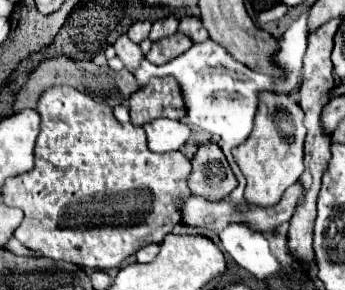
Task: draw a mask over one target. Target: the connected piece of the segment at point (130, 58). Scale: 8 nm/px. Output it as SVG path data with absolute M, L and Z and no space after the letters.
M126 34L114 42L114 48L116 48L116 56L124 62L124 68L128 70L136 70L136 66L140 66L140 62L144 60L140 46L134 44Z

